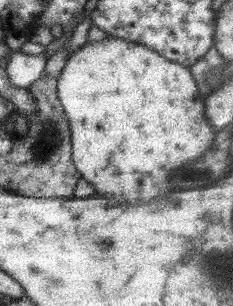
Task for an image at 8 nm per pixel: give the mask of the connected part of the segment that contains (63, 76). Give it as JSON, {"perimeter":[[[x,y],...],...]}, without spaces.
{"perimeter":[[[107,35],[100,41],[89,42],[87,40],[81,48],[70,53],[62,69],[62,73],[58,77],[57,86],[59,88],[60,103],[64,105],[64,112],[67,114],[68,123],[70,125],[73,124],[71,126],[73,132],[72,158],[81,177],[86,181],[89,180],[100,195],[103,194],[103,196],[109,196],[109,198],[115,198],[115,200],[149,200],[149,198],[157,198],[159,194],[171,192],[165,176],[173,168],[181,168],[181,164],[189,164],[195,158],[199,159],[201,156],[205,156],[205,152],[209,152],[209,148],[211,148],[211,144],[213,144],[215,139],[212,124],[209,124],[205,118],[205,97],[199,92],[198,83],[194,79],[189,66],[177,64],[175,61],[162,57],[160,53],[150,49],[147,45],[137,44],[132,40],[121,37]]]}

